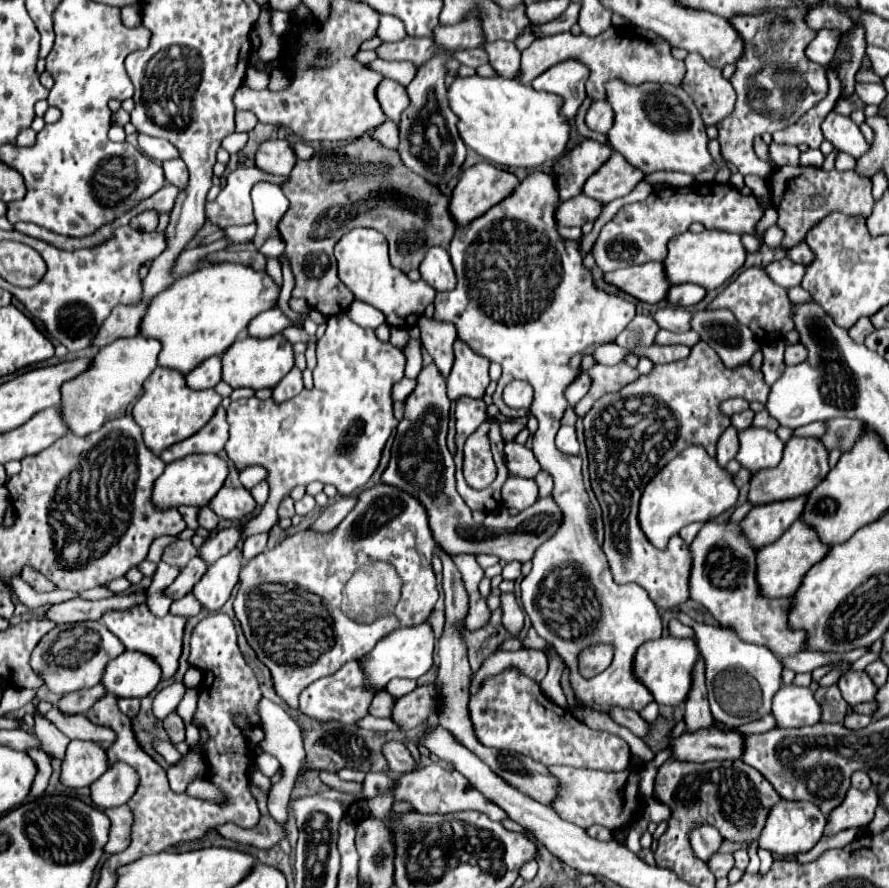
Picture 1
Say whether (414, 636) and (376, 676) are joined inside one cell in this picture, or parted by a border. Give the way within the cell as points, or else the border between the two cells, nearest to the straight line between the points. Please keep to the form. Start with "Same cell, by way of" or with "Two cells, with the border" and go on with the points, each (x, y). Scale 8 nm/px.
Same cell, by way of (397, 642)

